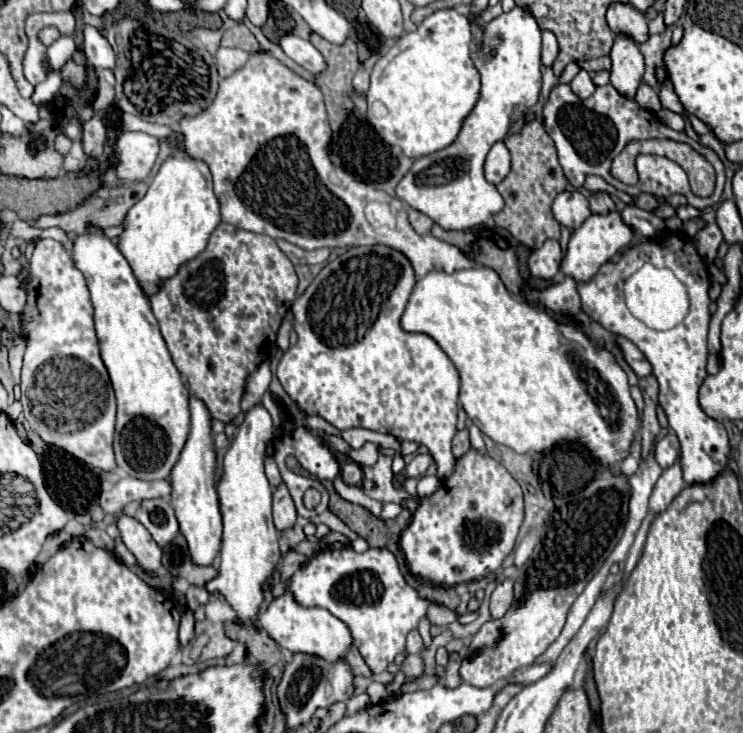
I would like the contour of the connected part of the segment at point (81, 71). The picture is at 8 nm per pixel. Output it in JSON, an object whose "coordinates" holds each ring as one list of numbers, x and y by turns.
{"coordinates":[[68,62,62,70,62,76,64,76,64,82,72,82,74,86,82,88,84,86,84,76,86,76,86,68,80,66,80,64,74,64,74,62]]}

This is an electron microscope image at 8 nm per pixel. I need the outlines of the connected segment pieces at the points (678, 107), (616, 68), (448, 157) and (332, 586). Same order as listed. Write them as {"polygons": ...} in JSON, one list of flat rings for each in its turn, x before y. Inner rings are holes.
{"polygons":[[[668,78,660,84,658,94,660,94,660,102,662,102,662,106,664,106,664,108,668,108,668,110,672,110,672,112,678,112,678,114,682,114,682,112,684,112,682,104,680,104,680,100,678,100,678,96,676,96,674,88,672,88,672,82,670,82]],[[618,34,610,58,612,58,612,70,610,70,612,86,622,96,634,98,644,74,644,58,640,54,640,48,630,38]],[[516,6,508,14,500,14,498,18,484,24,482,32,484,32,484,44,472,46,472,52,470,52,474,68,480,72,480,82,482,82,478,102,474,104,472,112,464,118,464,124,460,128,460,134,456,136,456,140,440,152,434,152,434,154,414,160,410,172,402,178,402,182,396,188,396,194,400,200,404,200,412,208,428,214,444,230,468,230,472,226,484,224,488,218,492,218,494,214,498,214,504,208,504,198,500,196,500,192,496,190,494,184,502,182,506,178,506,174,510,172,510,154,508,154,508,148,504,146,504,142,498,142,498,140,504,140,510,126,530,106,536,104,542,88,542,32,528,10]],[[340,548,340,550,322,550,314,558,310,558,296,574,292,574,288,590,292,592,294,600,304,606,320,606,330,610,336,618,348,624,354,636,354,646,362,654,364,662,372,668,374,674,384,672,386,666,404,652,406,634,414,628,418,628,418,620,426,614,430,600,424,600,402,576,396,556,388,548,368,548,366,552,358,554,352,548]]]}

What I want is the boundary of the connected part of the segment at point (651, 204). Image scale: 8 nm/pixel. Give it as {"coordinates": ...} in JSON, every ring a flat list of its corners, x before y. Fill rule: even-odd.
{"coordinates":[[642,193,636,198,634,205,638,206,641,209,652,211,657,206,659,206,659,203,655,196,652,196,651,194]]}

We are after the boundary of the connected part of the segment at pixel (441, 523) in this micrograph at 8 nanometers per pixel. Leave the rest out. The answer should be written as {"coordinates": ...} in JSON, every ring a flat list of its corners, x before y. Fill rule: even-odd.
{"coordinates":[[476,448,460,456,454,474,442,480,434,494,422,496,418,502,410,526,402,532,400,546,412,574,442,586,480,580,496,572,512,552,524,520,520,484,500,462,492,460,488,454,480,454],[468,522,476,524,476,532,468,534,466,544,464,528]]}

